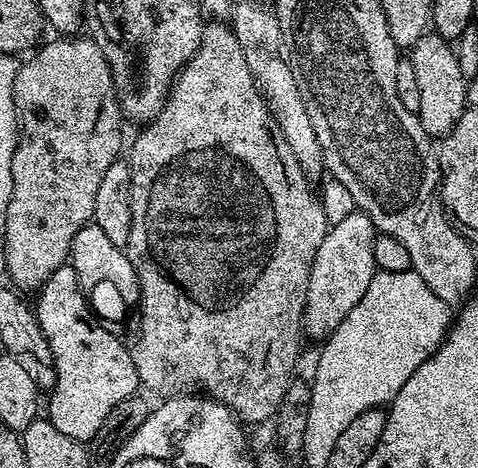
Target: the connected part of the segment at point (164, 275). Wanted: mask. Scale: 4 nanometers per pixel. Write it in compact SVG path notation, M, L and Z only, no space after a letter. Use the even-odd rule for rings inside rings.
M211 22L204 27L201 46L175 77L161 114L157 114L154 120L146 121L140 128L143 129L140 130L139 137L131 144L131 156L126 157L129 165L131 225L125 249L139 279L139 333L135 336L135 344L130 345L139 383L144 389L156 392L159 398L209 396L235 413L240 421L248 425L262 425L267 413L275 408L282 395L292 357L299 355L301 341L304 339L303 311L309 286L309 270L329 227L323 204L318 195L312 192L311 196L307 189L308 177L303 175L293 158L281 130L275 124L275 117L249 70L249 62L245 62L245 54L241 54L241 46L226 23Z

